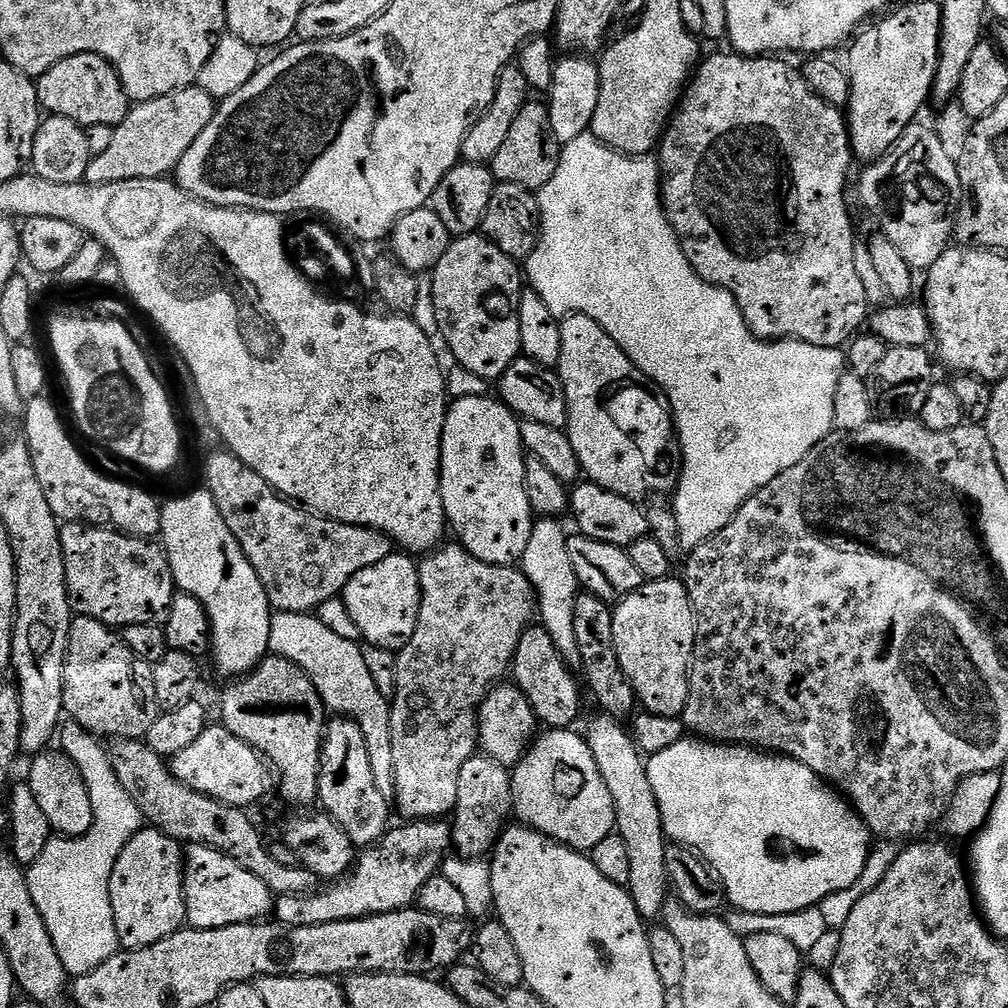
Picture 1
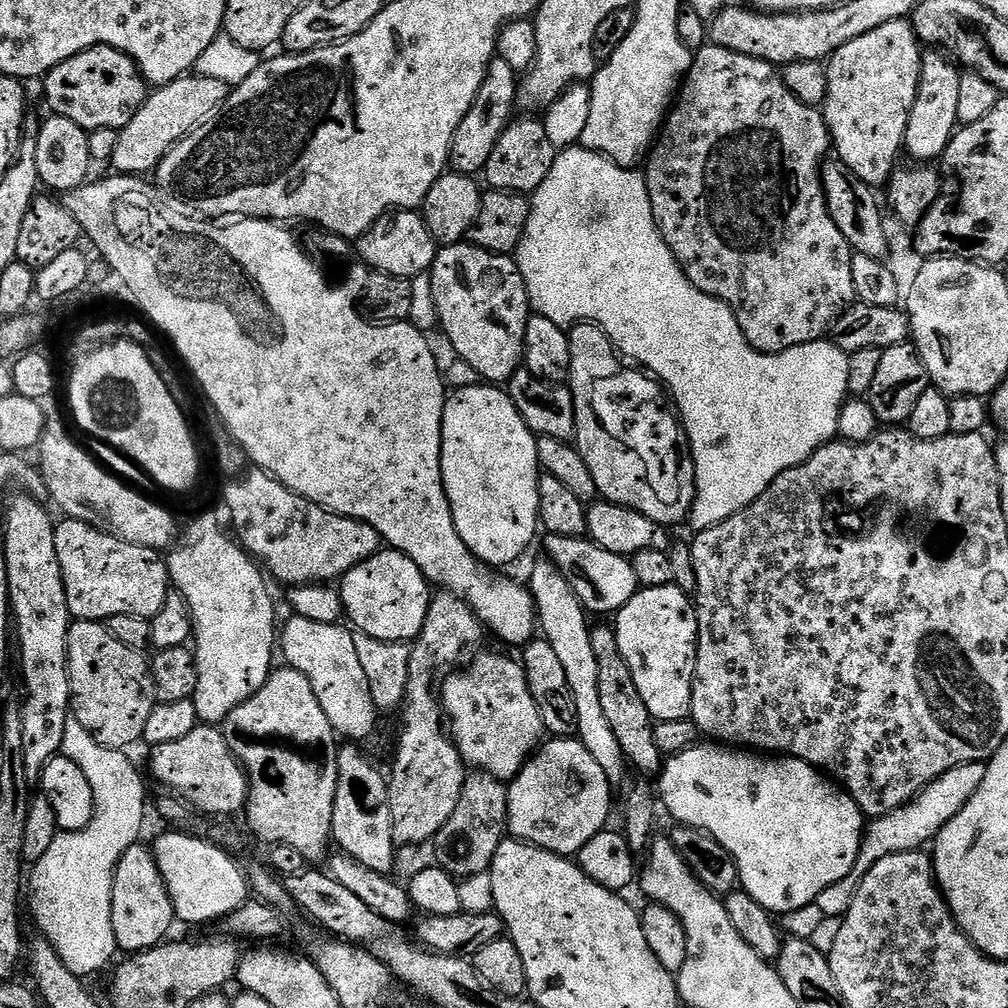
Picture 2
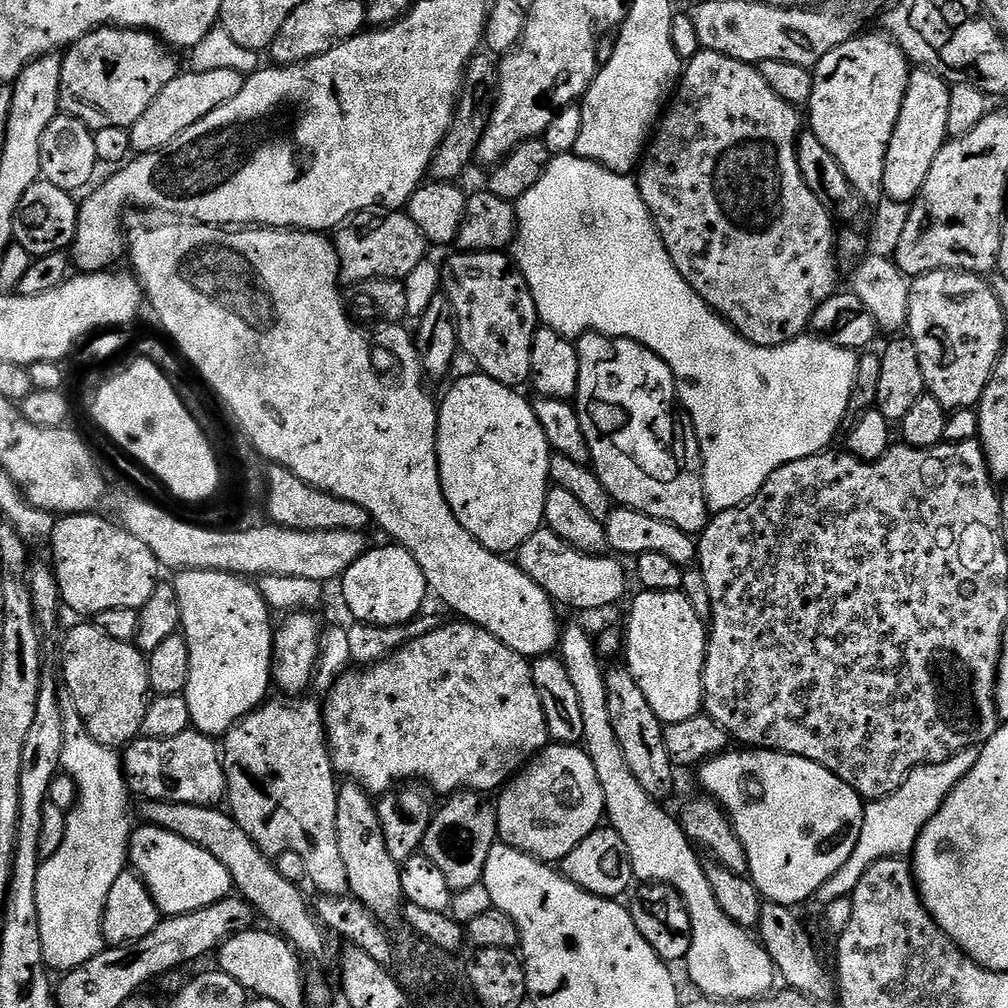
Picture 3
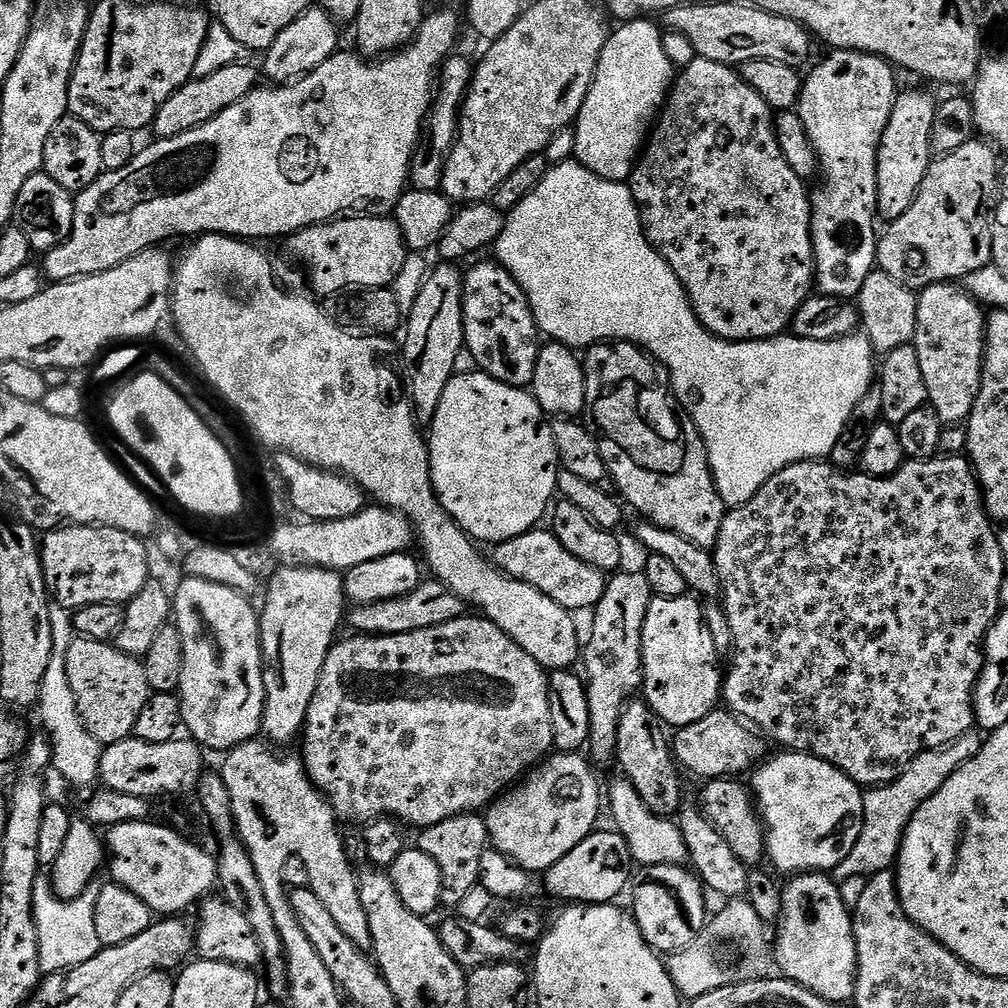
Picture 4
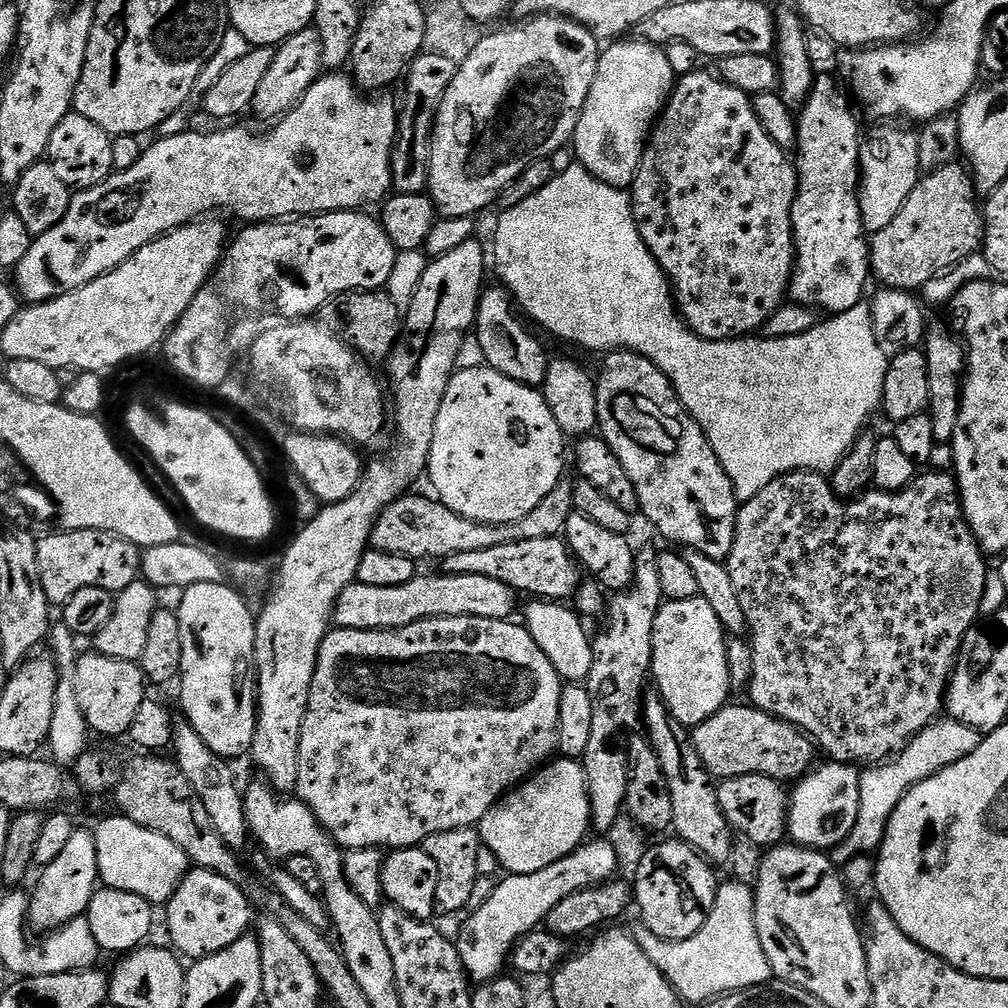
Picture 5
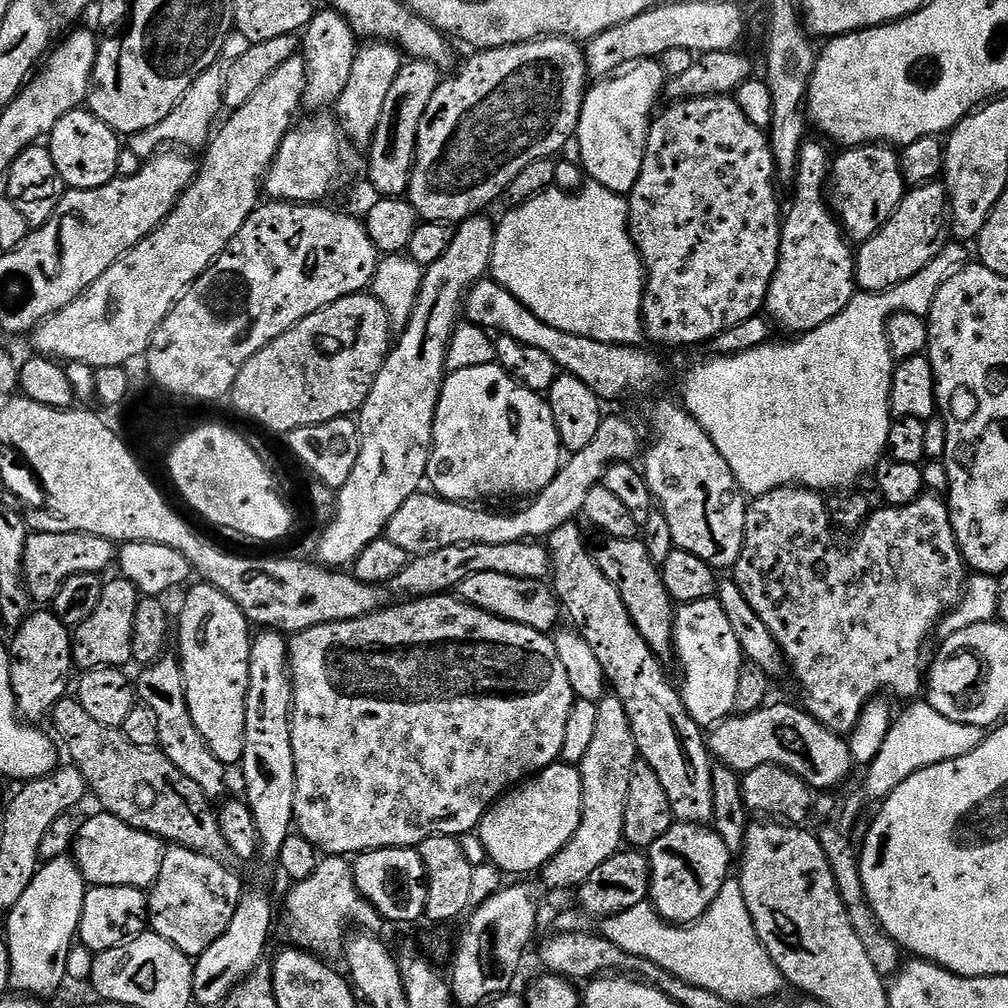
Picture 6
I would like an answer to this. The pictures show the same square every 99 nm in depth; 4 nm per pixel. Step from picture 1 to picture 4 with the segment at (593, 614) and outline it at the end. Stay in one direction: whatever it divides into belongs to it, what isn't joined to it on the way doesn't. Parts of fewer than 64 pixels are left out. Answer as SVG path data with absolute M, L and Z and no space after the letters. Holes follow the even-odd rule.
M643 699L629 700L622 710L614 760L615 763L620 763L620 768L624 771L621 772L623 779L632 783L634 790L638 790L638 798L642 798L642 802L646 802L646 806L650 806L654 814L672 818L681 811L685 803L684 784L680 781L681 769L672 755L669 733L654 714L652 707L644 703Z

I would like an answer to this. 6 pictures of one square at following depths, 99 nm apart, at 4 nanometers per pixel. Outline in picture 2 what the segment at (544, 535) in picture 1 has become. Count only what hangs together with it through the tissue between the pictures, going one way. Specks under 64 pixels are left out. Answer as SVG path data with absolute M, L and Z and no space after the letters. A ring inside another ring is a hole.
M541 558L533 566L530 591L532 600L536 603L539 631L556 651L558 662L566 673L566 682L570 682L570 694L574 694L574 707L578 709L576 736L580 744L590 750L594 762L602 766L602 774L606 774L608 781L613 786L620 786L630 765L624 759L622 746L618 746L618 738L614 738L614 729L611 728L606 713L602 711L602 697L598 694L598 658L594 658L594 646L590 646L592 628L588 624L589 613L578 594L574 594L568 579L547 558Z

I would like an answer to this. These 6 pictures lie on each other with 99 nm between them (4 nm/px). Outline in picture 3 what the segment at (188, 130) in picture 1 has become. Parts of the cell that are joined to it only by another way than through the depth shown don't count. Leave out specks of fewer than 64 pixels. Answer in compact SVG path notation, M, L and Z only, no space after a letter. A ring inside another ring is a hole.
M191 70L181 71L173 80L166 82L162 94L150 102L146 114L134 122L130 130L130 148L133 153L143 154L145 152L157 152L165 148L174 138L178 138L190 126L202 122L206 114L218 110L230 98L238 98L242 94L245 73L238 70L206 70L205 72L193 72Z

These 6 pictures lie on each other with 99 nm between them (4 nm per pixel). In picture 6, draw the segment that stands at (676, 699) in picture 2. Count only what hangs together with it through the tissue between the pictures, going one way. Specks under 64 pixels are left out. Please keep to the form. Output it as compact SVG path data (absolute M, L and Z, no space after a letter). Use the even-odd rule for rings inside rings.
M719 599L679 605L672 617L672 643L675 659L684 667L684 688L682 684L679 694L690 718L704 730L721 724L736 712L734 694L738 694L738 674L746 661Z

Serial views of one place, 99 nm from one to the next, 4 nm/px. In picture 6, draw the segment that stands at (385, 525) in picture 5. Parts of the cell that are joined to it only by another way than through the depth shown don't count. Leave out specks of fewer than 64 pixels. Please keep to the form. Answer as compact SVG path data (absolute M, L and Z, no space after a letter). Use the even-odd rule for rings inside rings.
M605 415L594 439L561 463L554 482L531 497L529 504L532 505L525 512L504 512L501 516L491 516L484 509L487 507L473 506L459 500L444 500L431 491L421 490L406 498L398 514L390 518L386 538L394 542L394 546L402 546L409 557L434 554L434 550L459 544L506 546L506 542L543 541L558 526L571 523L583 513L586 494L595 484L603 481L610 465L635 461L641 452L639 430L624 416Z

